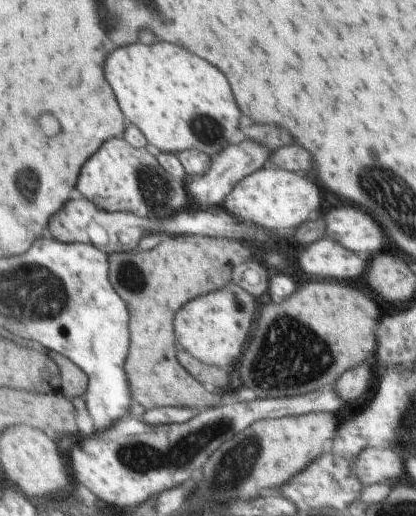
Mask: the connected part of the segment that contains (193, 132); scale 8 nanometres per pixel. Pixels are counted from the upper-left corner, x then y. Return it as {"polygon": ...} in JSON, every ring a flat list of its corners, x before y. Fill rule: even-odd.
{"polygon":[[157,41,153,45,143,43,129,44,129,47,117,49,107,65,105,73,109,83,113,85,117,99,121,101,121,109,129,124,135,124,145,133,148,143,159,148,162,152,178,154,179,152,196,149,210,155,211,159,218,157,226,147,241,139,239,129,241,109,233,97,231,85,221,69,211,65,209,61,201,59,199,55,187,51,185,47]]}

